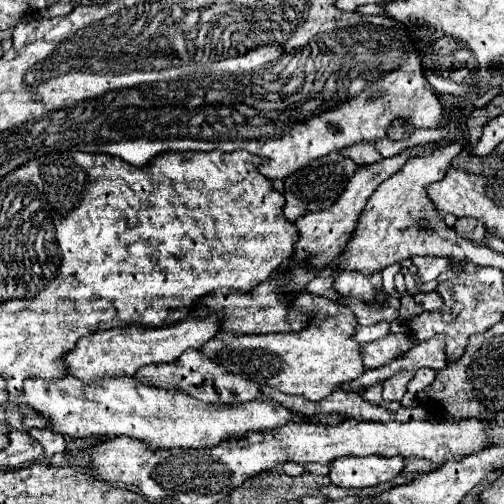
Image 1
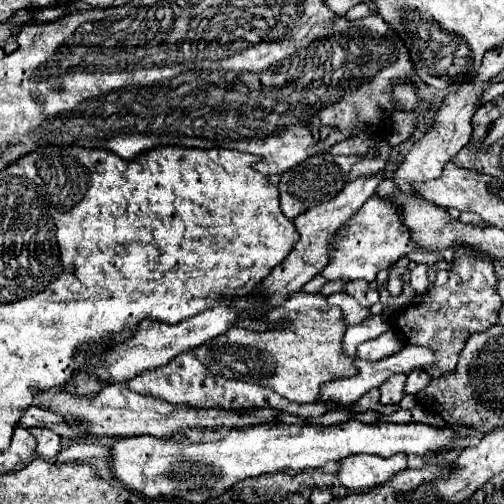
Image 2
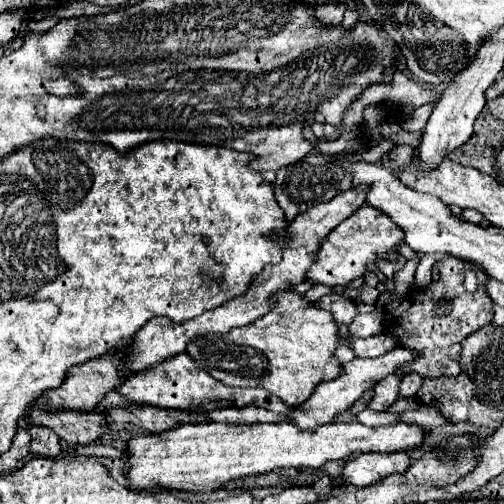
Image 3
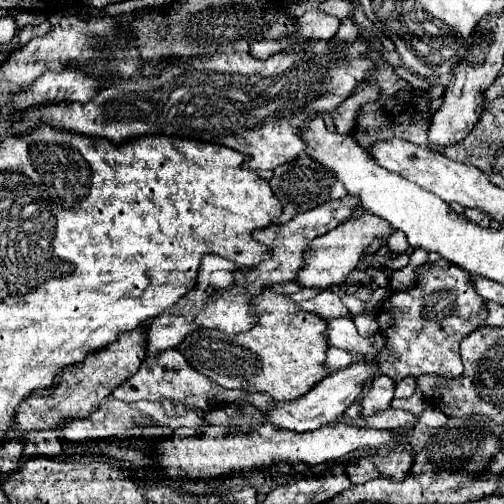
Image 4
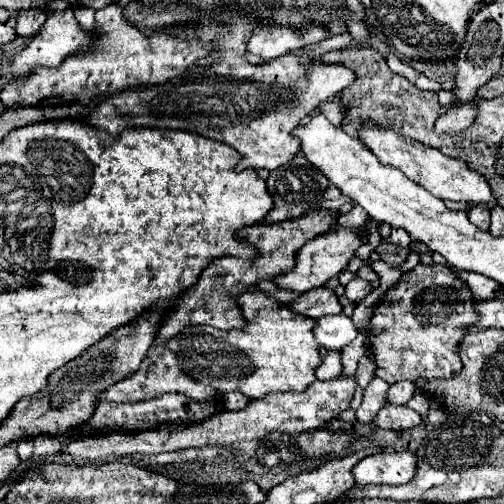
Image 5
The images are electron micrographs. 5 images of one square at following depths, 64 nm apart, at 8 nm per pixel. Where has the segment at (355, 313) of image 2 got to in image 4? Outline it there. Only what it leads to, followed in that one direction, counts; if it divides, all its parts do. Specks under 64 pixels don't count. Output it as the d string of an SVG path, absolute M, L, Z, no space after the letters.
M330 288L320 290L314 298L300 302L300 306L312 314L318 314L320 318L332 318L332 316L346 316L348 310L342 304L340 296L334 294Z

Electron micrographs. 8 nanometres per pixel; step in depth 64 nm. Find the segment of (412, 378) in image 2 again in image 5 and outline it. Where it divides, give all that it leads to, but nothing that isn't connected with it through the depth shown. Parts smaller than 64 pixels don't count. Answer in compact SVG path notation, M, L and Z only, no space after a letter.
M400 382L400 384L392 384L388 390L386 400L390 404L406 404L416 392L416 386L412 382Z

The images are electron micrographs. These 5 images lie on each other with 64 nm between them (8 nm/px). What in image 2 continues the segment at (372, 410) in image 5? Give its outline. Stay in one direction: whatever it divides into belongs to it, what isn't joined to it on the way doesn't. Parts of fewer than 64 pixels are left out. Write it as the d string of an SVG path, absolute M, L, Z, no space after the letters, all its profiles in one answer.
M404 374L390 376L382 386L380 386L380 404L398 404L404 396Z

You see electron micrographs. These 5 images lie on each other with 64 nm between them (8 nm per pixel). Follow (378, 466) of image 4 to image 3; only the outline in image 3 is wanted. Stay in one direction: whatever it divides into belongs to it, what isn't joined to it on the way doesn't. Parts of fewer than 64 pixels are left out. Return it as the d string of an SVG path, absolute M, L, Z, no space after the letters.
M394 452L392 456L380 454L360 454L346 462L344 482L356 488L378 482L390 474L402 474L410 466L408 452Z

